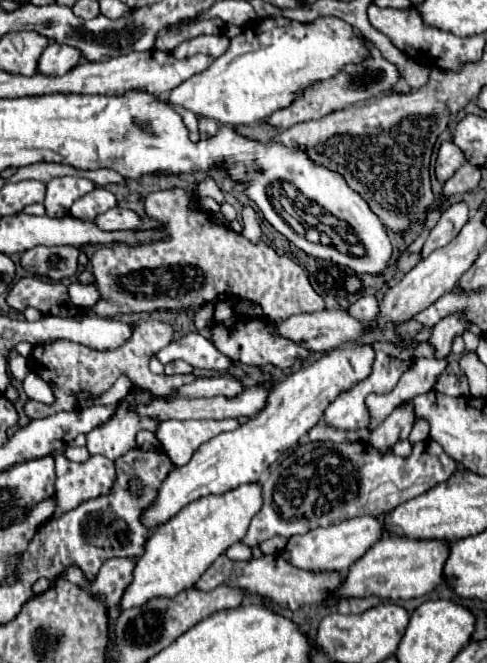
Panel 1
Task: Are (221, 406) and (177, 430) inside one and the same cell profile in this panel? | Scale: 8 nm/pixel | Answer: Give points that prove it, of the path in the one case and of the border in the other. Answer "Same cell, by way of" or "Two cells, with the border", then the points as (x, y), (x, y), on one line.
Two cells, with the border (160, 421), (166, 421), (169, 419), (238, 419)

